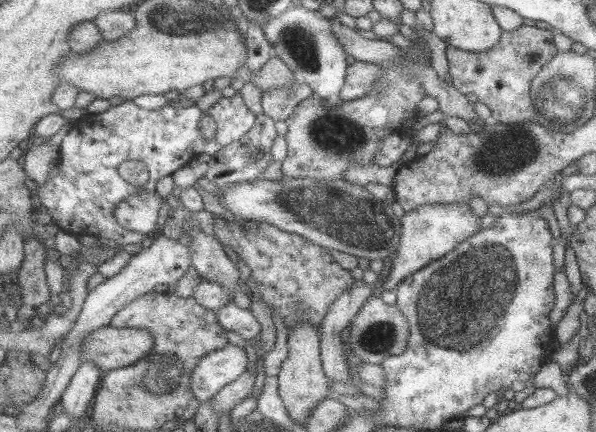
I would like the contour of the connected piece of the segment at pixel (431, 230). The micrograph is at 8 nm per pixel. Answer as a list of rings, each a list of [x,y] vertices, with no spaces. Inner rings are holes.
[[[451,202],[451,204],[431,204],[419,206],[411,212],[405,212],[400,219],[400,244],[393,258],[390,274],[382,284],[382,290],[395,290],[407,276],[423,266],[443,258],[451,253],[463,240],[470,238],[481,230],[480,217],[475,214],[469,204]]]

